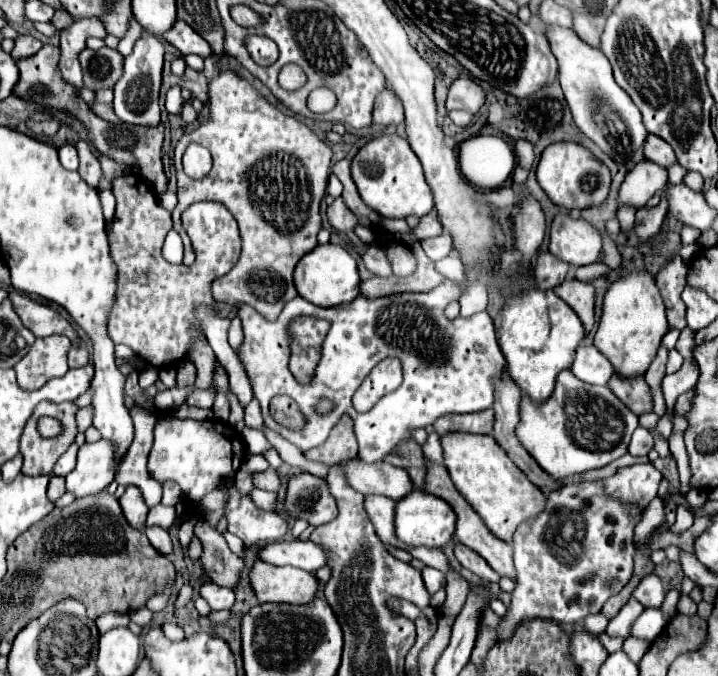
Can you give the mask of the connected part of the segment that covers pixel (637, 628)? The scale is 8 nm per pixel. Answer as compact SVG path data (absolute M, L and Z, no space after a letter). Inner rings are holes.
M646 608L632 624L630 628L630 636L634 638L642 638L642 640L648 640L648 642L654 642L660 632L664 630L666 626L666 620L664 620L664 614L660 608Z

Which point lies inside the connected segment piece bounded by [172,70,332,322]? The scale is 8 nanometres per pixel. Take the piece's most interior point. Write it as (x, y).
(268, 169)

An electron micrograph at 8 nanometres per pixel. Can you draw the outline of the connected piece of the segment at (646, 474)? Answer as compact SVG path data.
M634 464L618 468L612 478L606 478L606 492L622 502L636 502L642 508L648 506L658 494L662 472L654 464Z

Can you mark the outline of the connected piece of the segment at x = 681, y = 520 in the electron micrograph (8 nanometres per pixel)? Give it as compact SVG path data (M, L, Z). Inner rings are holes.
M678 506L678 514L676 514L676 522L674 522L674 526L670 528L672 532L684 532L684 530L688 530L690 526L692 526L692 522L694 522L694 516L684 508L684 506Z

